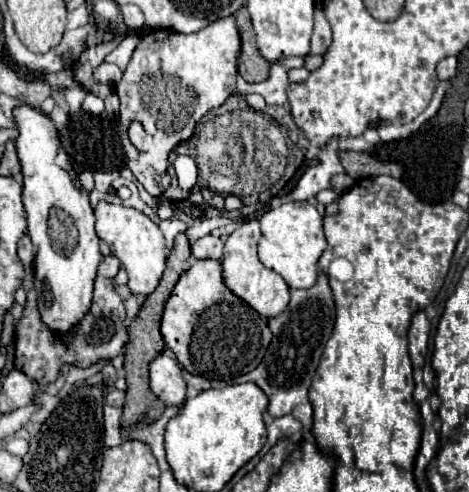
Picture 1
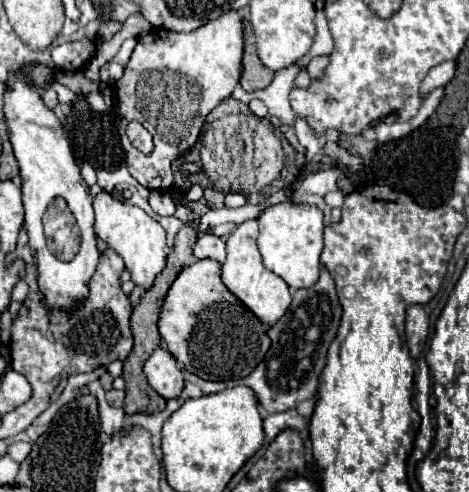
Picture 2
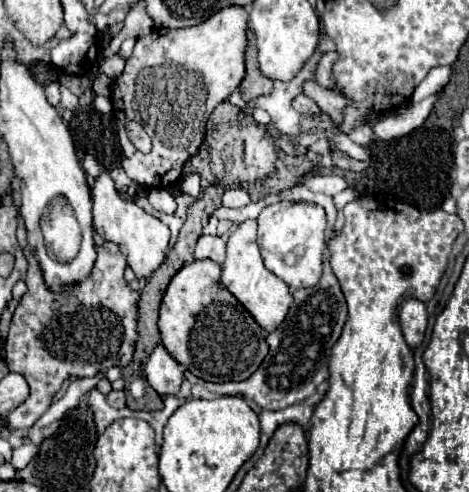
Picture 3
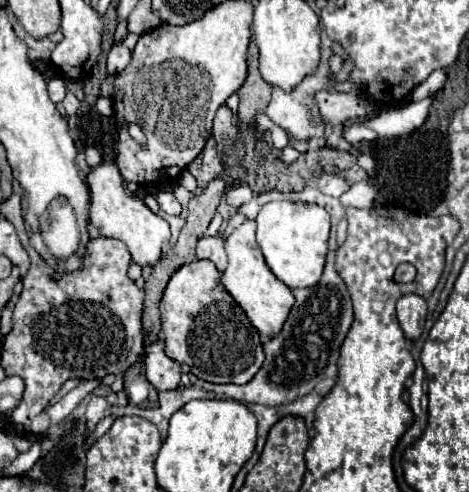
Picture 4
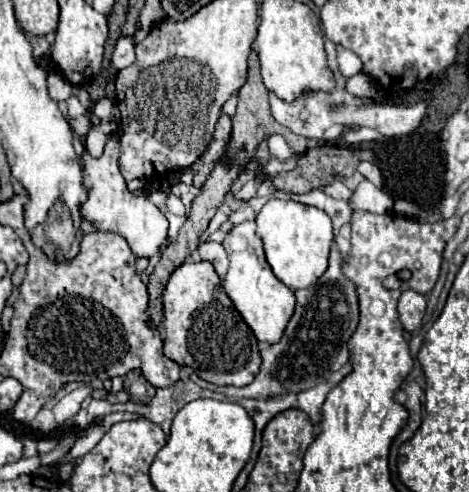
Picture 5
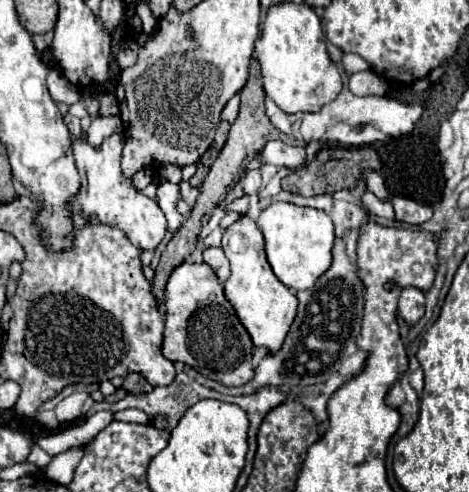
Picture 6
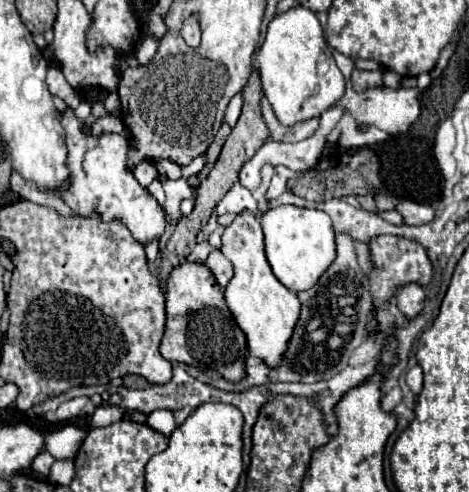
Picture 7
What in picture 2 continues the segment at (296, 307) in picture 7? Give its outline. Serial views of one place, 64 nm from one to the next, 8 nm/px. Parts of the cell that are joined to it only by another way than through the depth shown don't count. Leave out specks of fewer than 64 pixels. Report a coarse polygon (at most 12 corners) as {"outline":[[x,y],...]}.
{"outline":[[258,222],[226,240],[222,282],[272,326],[292,302],[288,284],[264,268]]}

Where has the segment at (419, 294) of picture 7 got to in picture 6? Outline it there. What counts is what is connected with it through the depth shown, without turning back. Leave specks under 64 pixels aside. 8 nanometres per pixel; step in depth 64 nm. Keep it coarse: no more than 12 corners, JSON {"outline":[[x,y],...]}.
{"outline":[[404,288],[398,314],[406,326],[424,316],[424,292]]}

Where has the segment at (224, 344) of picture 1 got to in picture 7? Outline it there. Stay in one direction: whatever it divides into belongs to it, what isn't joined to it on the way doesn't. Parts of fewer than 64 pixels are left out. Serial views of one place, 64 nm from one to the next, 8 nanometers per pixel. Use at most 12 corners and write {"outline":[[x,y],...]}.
{"outline":[[206,264],[166,288],[170,362],[246,376],[246,336]]}

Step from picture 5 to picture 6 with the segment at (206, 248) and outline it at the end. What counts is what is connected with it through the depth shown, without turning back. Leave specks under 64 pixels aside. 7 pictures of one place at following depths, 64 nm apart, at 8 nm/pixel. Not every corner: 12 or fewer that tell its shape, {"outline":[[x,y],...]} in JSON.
{"outline":[[210,246],[204,248],[204,262],[226,282],[230,264],[224,250]]}

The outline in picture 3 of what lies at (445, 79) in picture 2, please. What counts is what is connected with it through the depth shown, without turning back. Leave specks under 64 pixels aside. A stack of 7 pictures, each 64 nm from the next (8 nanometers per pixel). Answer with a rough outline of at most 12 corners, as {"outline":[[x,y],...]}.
{"outline":[[436,66],[412,96],[420,102],[440,92],[450,80],[450,66]]}

